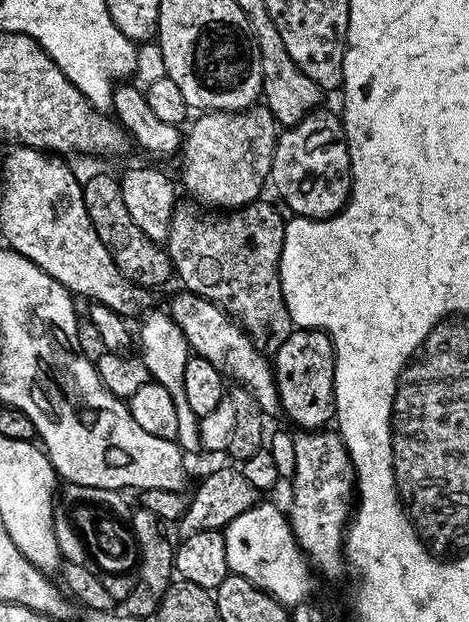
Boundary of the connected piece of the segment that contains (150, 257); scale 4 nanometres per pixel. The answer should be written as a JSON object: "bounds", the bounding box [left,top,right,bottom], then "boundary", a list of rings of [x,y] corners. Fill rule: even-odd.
{"bounds":[82,172,173,287],"boundary":[[[101,172],[82,184],[83,198],[85,207],[89,211],[89,219],[97,231],[101,243],[105,243],[105,247],[113,255],[119,270],[134,285],[144,287],[163,285],[173,277],[171,258],[168,257],[166,248],[160,242],[149,239],[149,235],[145,235],[145,231],[141,231],[141,227],[137,227],[137,223],[133,223],[129,210],[125,207],[125,199],[121,195],[119,177],[115,175],[110,177],[109,173]]]}

